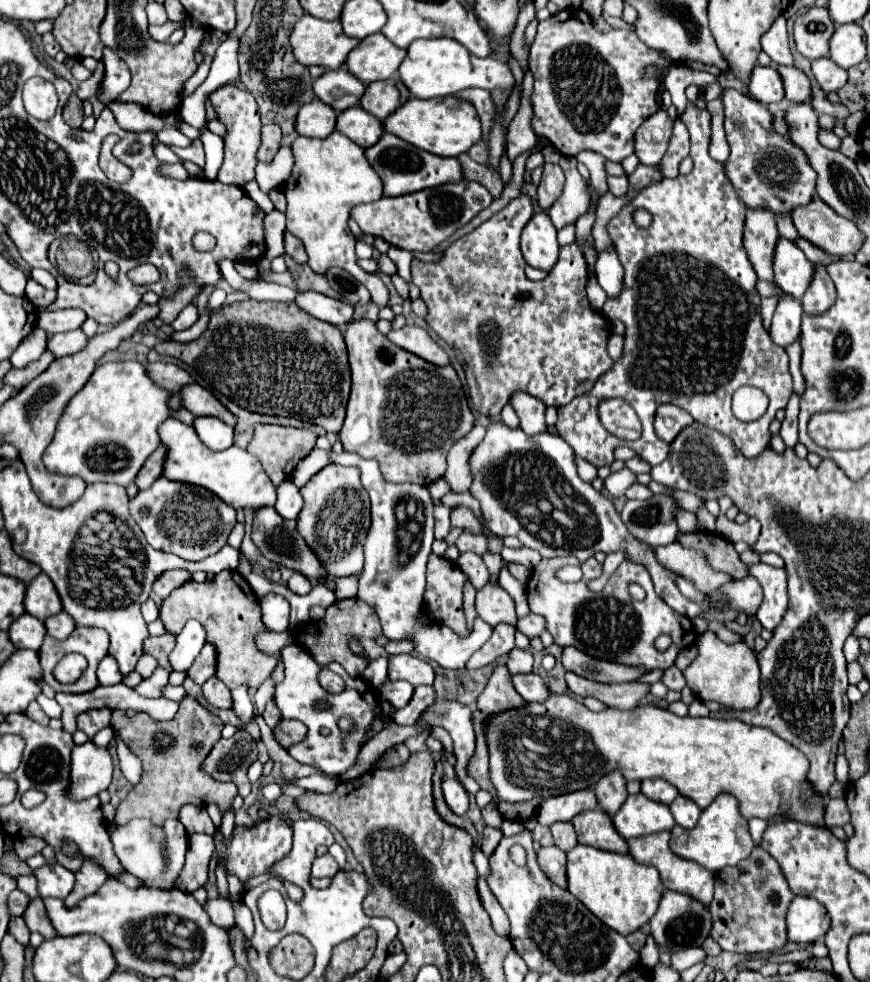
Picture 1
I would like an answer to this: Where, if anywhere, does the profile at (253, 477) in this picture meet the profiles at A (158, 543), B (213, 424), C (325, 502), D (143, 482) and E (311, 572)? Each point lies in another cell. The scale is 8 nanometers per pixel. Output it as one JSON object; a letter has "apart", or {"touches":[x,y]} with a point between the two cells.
{"A":{"touches":[202,487]},"B":{"touches":[207,445]},"C":"apart","D":{"touches":[164,460]},"E":{"touches":[263,507]}}

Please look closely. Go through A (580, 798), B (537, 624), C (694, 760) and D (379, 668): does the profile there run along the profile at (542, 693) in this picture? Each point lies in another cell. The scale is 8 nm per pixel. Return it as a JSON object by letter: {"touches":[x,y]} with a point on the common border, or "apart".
{"A":"apart","B":"apart","C":{"touches":[539,703]},"D":"apart"}

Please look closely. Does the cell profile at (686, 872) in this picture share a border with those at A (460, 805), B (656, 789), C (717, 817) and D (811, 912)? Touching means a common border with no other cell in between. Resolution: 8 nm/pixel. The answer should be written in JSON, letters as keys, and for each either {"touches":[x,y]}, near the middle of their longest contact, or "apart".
{"A":"apart","B":"apart","C":{"touches":[684,857]},"D":"apart"}

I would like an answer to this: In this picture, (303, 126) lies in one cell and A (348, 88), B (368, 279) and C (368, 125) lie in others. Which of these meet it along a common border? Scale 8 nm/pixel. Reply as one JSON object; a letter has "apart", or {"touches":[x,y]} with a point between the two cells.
{"A":{"touches":[327,104]},"B":{"touches":[317,137]},"C":{"touches":[336,120]}}

